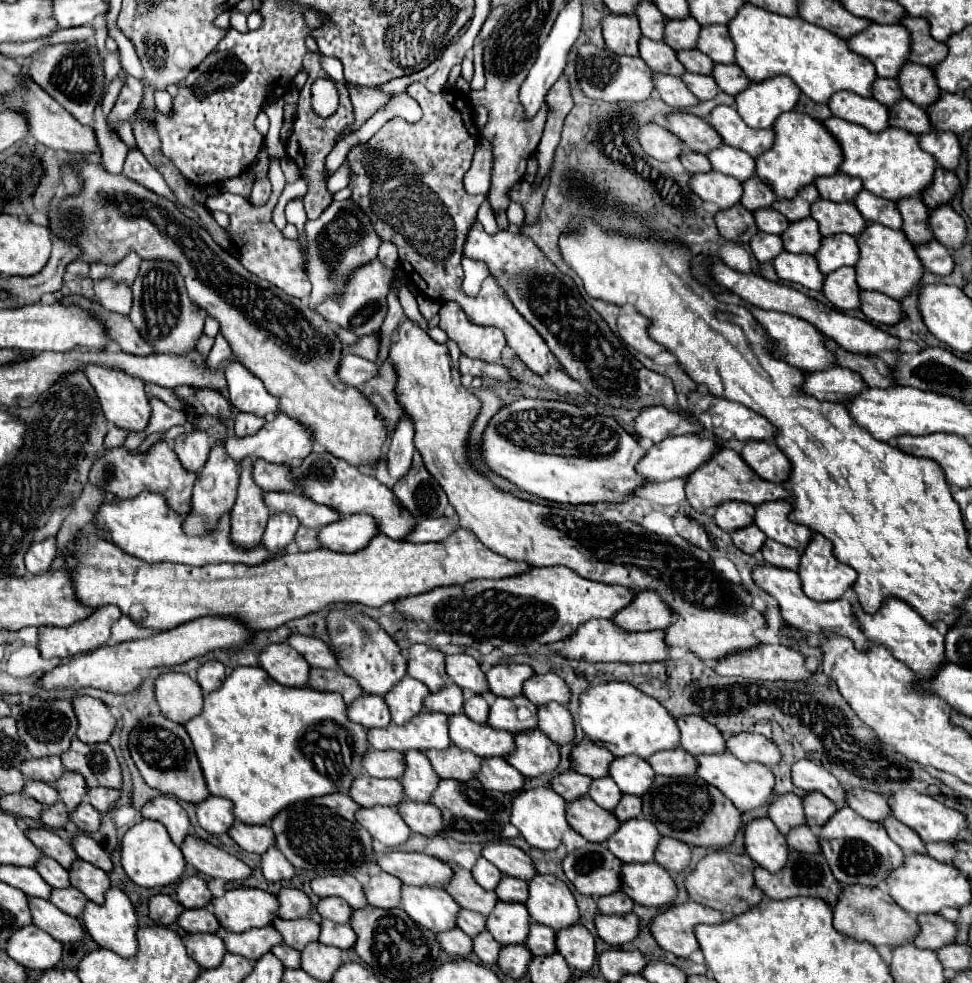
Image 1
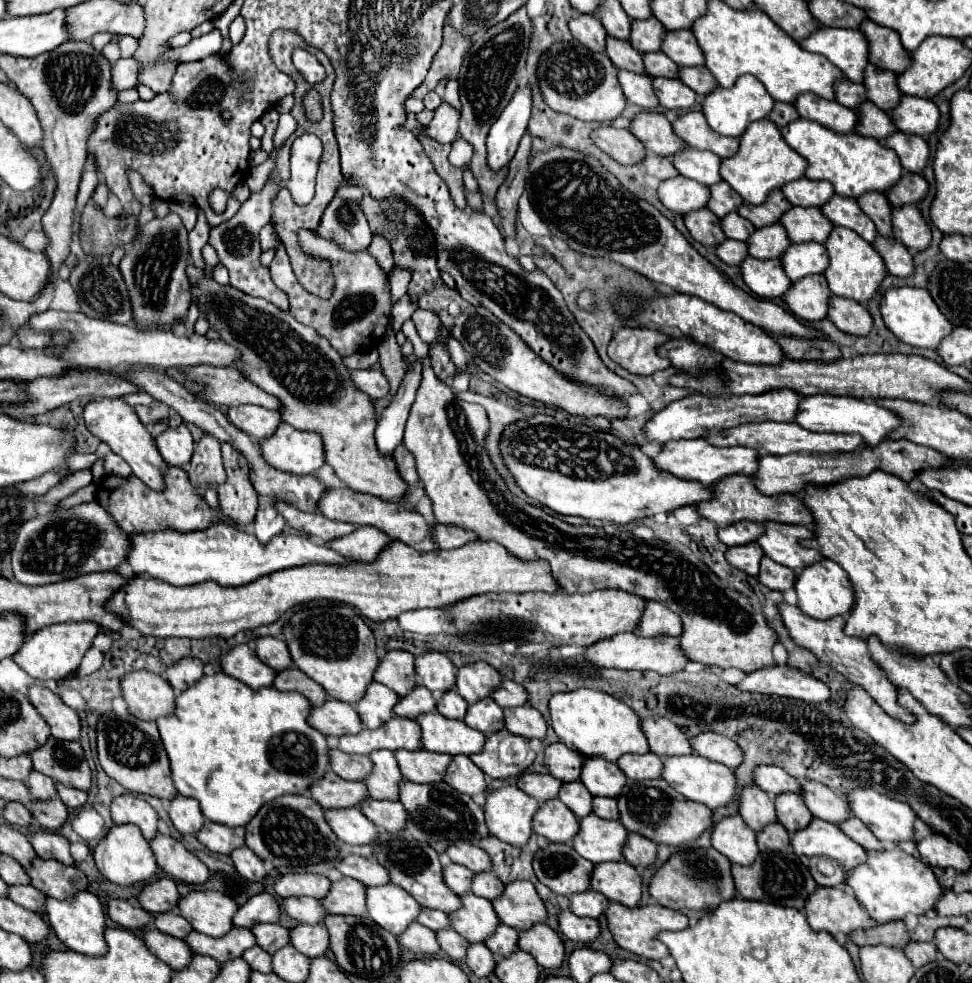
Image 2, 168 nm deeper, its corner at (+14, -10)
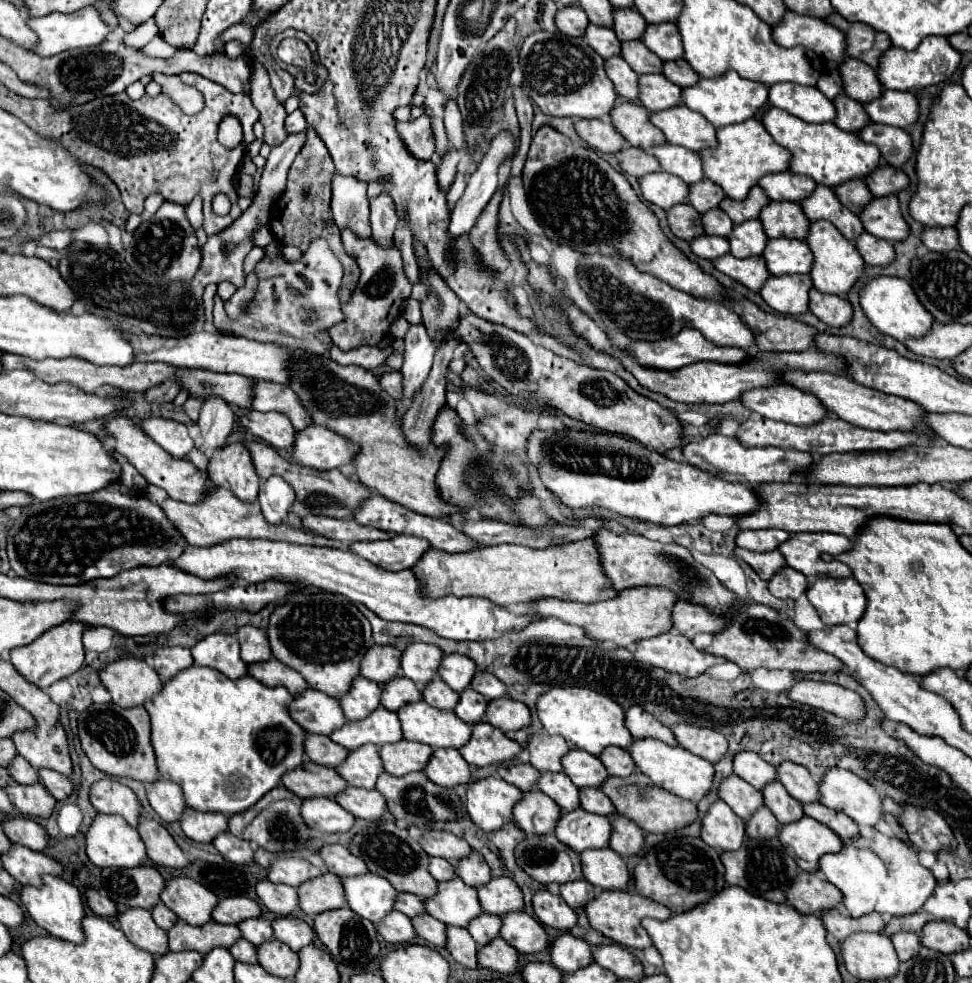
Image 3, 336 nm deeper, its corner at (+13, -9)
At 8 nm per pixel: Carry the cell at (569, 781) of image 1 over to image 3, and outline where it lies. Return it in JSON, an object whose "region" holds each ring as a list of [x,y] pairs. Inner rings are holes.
{"region":[[[513,763],[513,765],[497,765],[497,773],[501,779],[507,783],[519,787],[521,791],[529,791],[535,787],[539,771],[533,769],[533,765],[523,765],[523,763]]]}

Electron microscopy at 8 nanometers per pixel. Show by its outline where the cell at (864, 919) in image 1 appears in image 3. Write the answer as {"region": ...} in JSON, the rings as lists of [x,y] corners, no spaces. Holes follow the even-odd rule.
{"region":[[[801,871],[789,889],[785,891],[787,901],[805,915],[821,913],[829,907],[841,907],[841,893],[837,893],[835,885],[821,879],[819,873]]]}

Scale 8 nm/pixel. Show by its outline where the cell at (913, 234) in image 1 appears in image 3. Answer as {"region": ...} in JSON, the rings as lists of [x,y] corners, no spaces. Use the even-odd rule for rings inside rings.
{"region":[[[853,179],[853,181],[845,181],[837,187],[833,187],[833,191],[837,193],[837,199],[843,207],[847,207],[853,213],[859,213],[859,209],[863,209],[873,195],[869,193],[869,189],[865,189],[861,179]]]}

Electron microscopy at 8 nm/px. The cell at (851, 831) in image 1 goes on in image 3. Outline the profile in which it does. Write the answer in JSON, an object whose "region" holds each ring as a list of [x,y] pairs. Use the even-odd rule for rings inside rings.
{"region":[[[809,817],[781,825],[777,837],[787,849],[795,853],[797,865],[809,873],[817,871],[817,857],[841,849],[841,839],[831,829]]]}

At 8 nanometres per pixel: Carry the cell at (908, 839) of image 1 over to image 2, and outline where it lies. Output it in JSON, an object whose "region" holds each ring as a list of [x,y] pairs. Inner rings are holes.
{"region":[[[848,818],[846,822],[842,822],[840,824],[842,826],[842,830],[844,830],[844,834],[848,834],[854,842],[858,842],[860,846],[864,846],[866,850],[870,850],[870,852],[878,852],[878,850],[884,850],[884,846],[882,846],[882,842],[868,830],[868,826],[864,826],[858,818]]]}

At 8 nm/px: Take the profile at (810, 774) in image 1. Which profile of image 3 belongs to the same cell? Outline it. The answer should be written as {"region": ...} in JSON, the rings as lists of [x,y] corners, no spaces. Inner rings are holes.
{"region":[[[755,751],[737,753],[733,757],[733,773],[755,789],[763,789],[769,781],[775,781],[775,767],[763,761]]]}

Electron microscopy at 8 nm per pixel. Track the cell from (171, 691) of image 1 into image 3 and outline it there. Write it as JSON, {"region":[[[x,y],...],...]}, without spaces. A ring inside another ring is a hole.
{"region":[[[137,657],[107,663],[99,669],[99,679],[111,693],[111,701],[119,707],[139,707],[145,699],[161,691],[161,681],[155,669]]]}

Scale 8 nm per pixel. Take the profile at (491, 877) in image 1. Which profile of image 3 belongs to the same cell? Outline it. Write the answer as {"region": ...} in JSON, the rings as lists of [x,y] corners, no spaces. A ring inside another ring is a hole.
{"region":[[[431,857],[429,859],[429,873],[435,877],[435,881],[449,881],[455,877],[453,863],[441,859],[441,857]]]}

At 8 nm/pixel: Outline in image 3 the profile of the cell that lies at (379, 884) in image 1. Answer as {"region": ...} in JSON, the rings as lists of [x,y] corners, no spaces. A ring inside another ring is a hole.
{"region":[[[323,873],[315,879],[305,881],[297,887],[299,907],[307,915],[317,915],[323,911],[345,907],[345,895],[341,893],[341,883],[337,883],[337,875]]]}

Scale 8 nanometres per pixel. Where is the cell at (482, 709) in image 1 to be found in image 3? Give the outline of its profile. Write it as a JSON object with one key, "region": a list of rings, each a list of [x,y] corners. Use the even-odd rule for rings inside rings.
{"region":[[[435,677],[433,681],[429,681],[429,685],[423,687],[421,695],[423,695],[423,701],[429,703],[429,705],[433,705],[433,707],[455,709],[459,693],[453,691],[445,681],[441,681],[439,677]]]}

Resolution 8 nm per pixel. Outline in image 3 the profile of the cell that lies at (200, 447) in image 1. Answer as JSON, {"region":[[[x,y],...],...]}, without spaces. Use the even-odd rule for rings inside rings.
{"region":[[[149,417],[143,419],[139,427],[147,437],[151,437],[173,457],[185,457],[193,449],[193,441],[183,423],[163,419],[163,417]]]}

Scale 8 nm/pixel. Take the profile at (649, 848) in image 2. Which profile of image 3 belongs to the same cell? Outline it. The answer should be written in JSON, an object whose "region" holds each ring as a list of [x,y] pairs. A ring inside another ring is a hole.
{"region":[[[613,815],[611,819],[611,839],[609,847],[619,855],[637,855],[643,847],[643,831],[623,815]]]}

